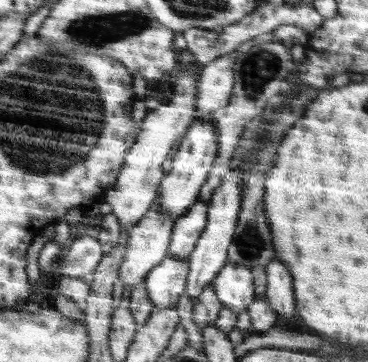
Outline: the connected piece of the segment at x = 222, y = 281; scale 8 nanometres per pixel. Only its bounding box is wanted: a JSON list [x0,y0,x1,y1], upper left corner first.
[212,260,257,313]

